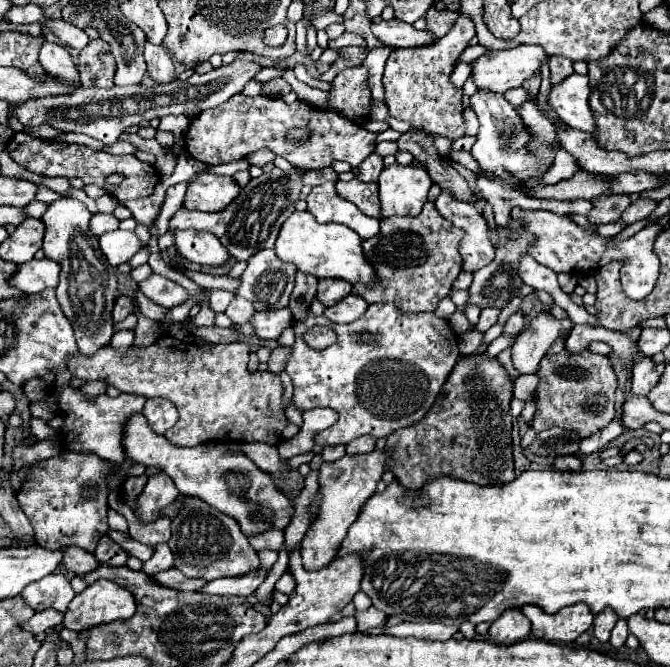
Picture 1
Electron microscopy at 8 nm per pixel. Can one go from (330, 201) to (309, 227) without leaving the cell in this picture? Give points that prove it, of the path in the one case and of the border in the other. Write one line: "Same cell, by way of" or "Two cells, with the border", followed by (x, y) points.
Two cells, with the border (307, 210), (318, 223), (346, 225), (346, 227), (350, 227), (350, 229), (358, 233), (363, 240)

